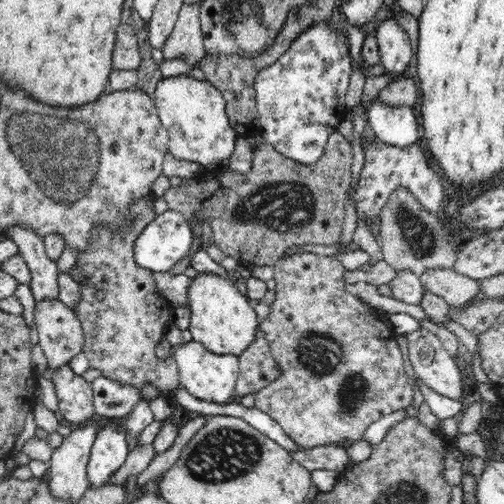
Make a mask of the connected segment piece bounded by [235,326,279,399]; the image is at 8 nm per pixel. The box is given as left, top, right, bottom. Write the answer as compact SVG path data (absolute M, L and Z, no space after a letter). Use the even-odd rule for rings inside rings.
M256 326L254 340L239 354L239 373L235 386L236 399L244 394L256 394L279 375L277 362L271 355L269 342Z

